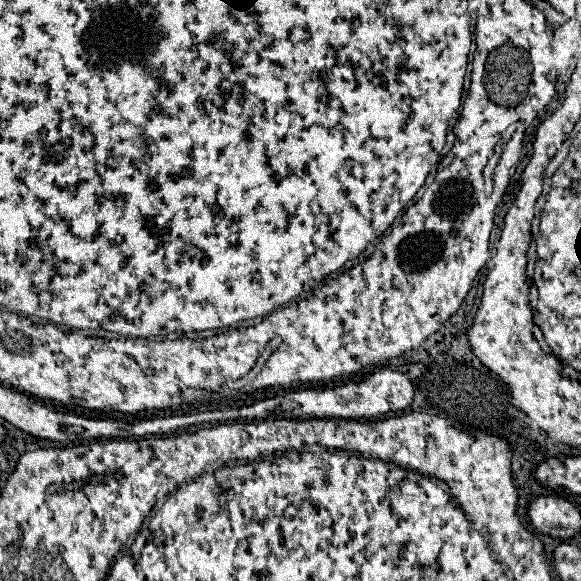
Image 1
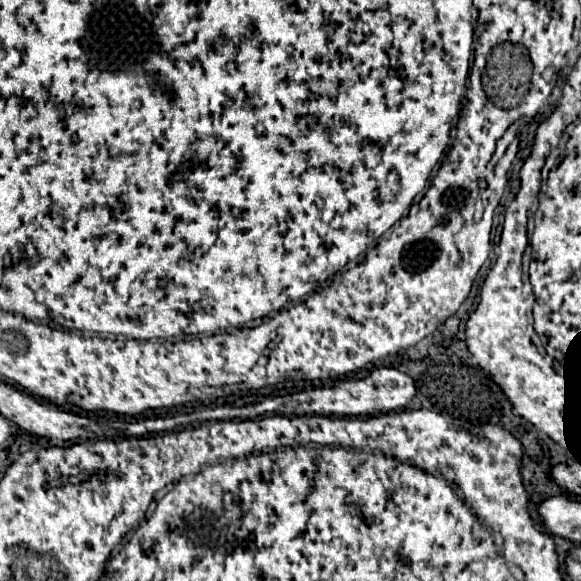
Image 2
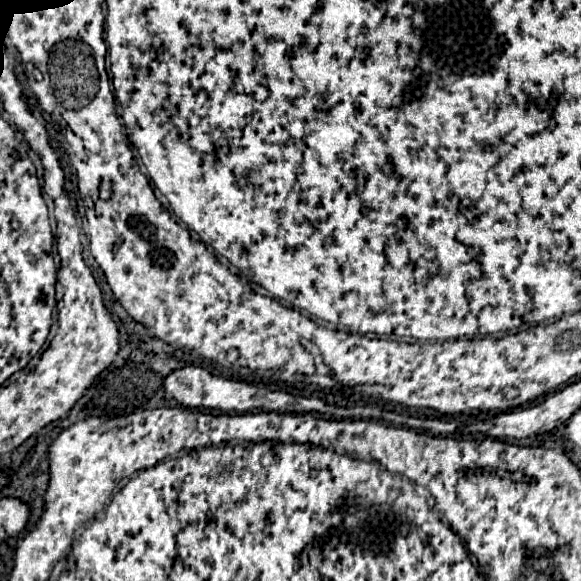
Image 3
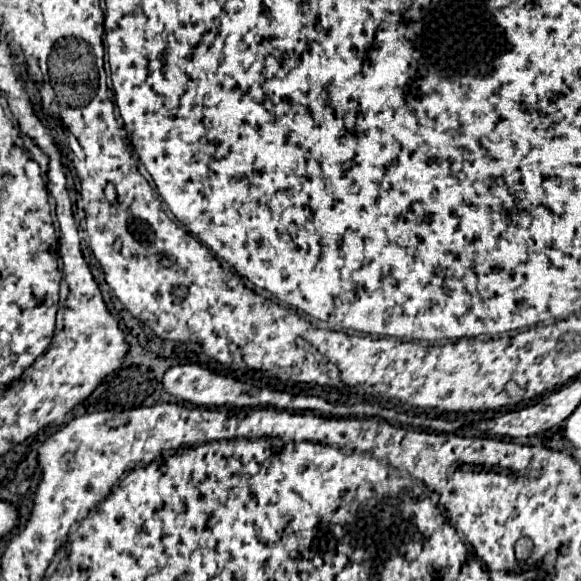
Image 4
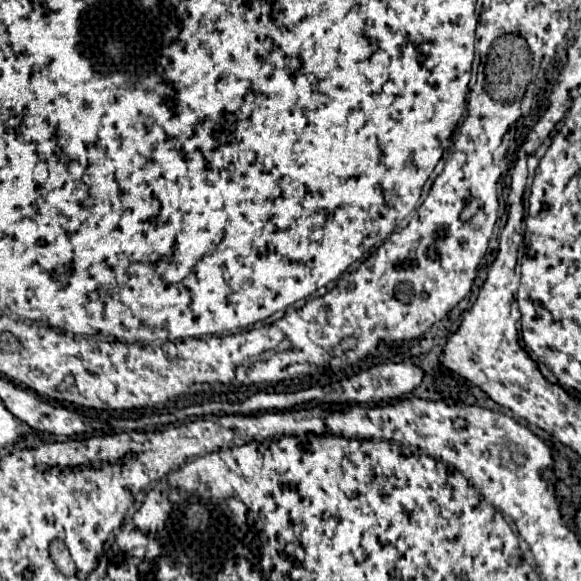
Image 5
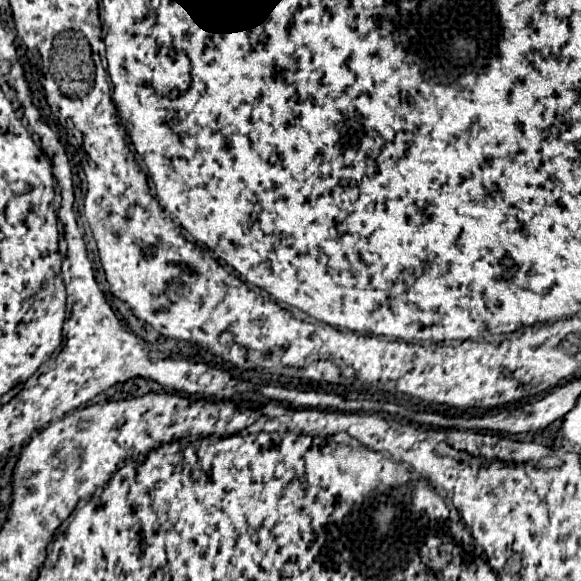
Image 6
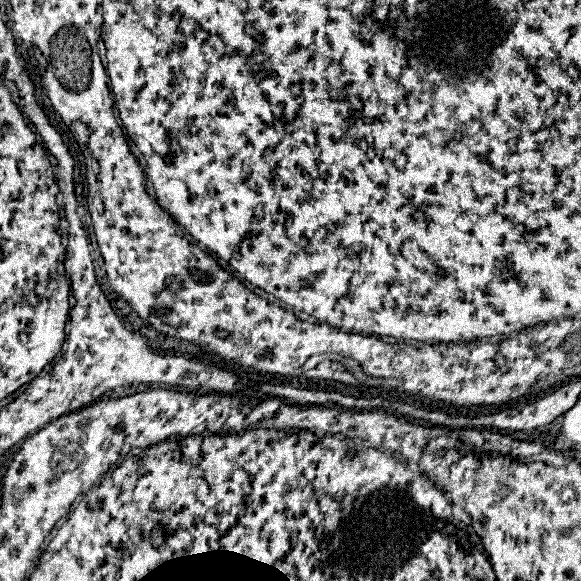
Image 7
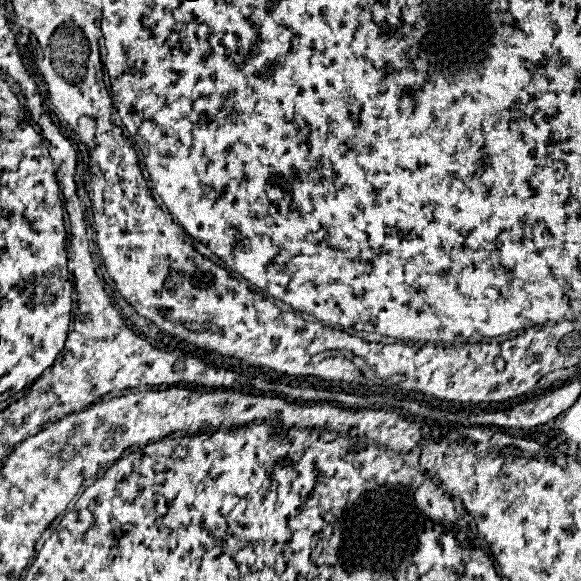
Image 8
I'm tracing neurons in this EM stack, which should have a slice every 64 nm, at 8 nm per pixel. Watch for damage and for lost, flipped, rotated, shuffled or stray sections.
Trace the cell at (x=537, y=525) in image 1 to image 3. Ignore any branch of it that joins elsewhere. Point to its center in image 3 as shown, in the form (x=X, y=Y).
(x=7, y=518)

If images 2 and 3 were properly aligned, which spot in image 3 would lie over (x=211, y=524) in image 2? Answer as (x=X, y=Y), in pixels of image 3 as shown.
(x=369, y=524)

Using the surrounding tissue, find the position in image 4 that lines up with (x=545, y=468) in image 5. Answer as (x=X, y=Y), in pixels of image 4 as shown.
(x=35, y=468)

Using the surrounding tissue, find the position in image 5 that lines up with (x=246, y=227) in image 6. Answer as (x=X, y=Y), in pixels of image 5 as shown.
(x=334, y=227)

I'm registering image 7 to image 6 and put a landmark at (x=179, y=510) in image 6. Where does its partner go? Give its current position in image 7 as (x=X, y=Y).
(x=179, y=510)

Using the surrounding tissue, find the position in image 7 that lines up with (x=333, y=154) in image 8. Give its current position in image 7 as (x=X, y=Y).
(x=333, y=154)

